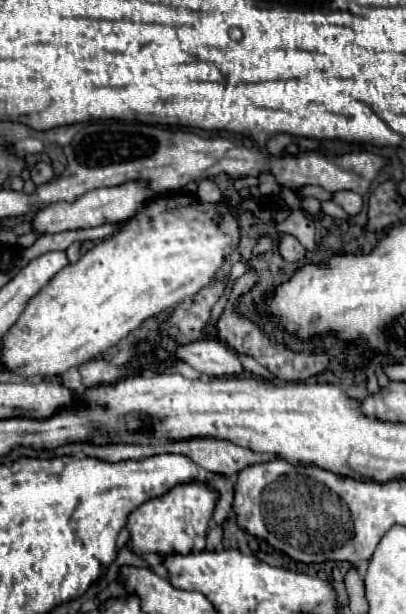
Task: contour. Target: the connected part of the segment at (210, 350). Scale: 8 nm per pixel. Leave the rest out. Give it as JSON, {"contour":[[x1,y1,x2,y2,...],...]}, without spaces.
{"contour":[[216,340,180,346,176,356,208,376,236,376,244,372,240,356]]}

